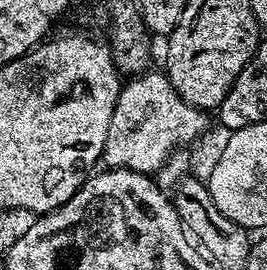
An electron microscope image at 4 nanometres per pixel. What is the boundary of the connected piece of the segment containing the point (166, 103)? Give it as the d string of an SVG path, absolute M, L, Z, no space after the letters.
M148 70L128 79L120 87L119 97L113 110L113 118L109 122L109 134L105 138L102 163L107 168L128 168L133 172L155 174L163 167L173 152L184 146L191 146L191 143L206 130L207 116L208 113L204 109L189 106L176 94L166 74L162 71Z

